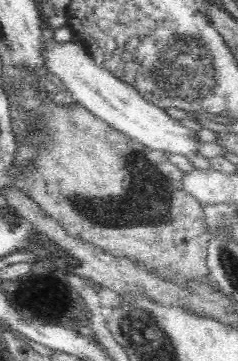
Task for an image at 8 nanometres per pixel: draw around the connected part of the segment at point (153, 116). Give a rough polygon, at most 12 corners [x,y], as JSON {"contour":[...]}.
{"contour":[[47,40],[49,72],[78,104],[149,150],[191,158],[195,130]]}

